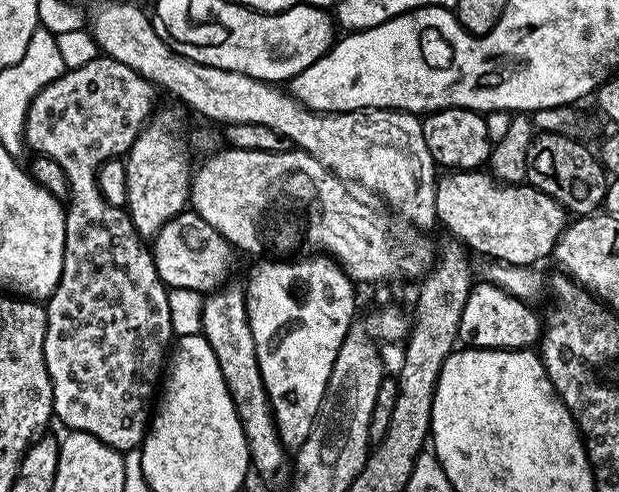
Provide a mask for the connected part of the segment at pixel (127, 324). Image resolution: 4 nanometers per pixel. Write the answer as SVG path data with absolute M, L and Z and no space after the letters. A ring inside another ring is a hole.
M100 55L96 59L92 59L92 63L84 63L84 67L65 70L54 82L44 86L32 99L26 119L25 144L30 149L34 148L33 152L35 154L48 159L56 159L56 163L60 163L60 167L64 167L64 175L70 184L68 204L65 206L66 234L64 235L62 274L58 280L58 286L55 287L53 293L45 302L46 338L44 339L44 363L52 383L52 395L54 396L53 416L57 420L59 417L67 425L65 427L67 430L84 431L90 435L96 435L96 439L100 439L102 443L108 443L108 447L119 451L137 450L146 439L146 430L152 420L152 406L156 401L156 390L159 388L160 378L163 376L164 366L168 361L168 350L171 348L174 332L172 331L172 319L168 315L168 286L163 283L156 271L151 246L136 231L136 227L125 208L121 205L110 205L108 199L104 199L104 195L100 195L98 168L108 160L125 158L126 154L130 152L132 143L141 135L150 118L156 112L154 93L156 94L155 86L144 80L136 71L132 71L132 67L124 67L124 63L120 63L111 57Z

